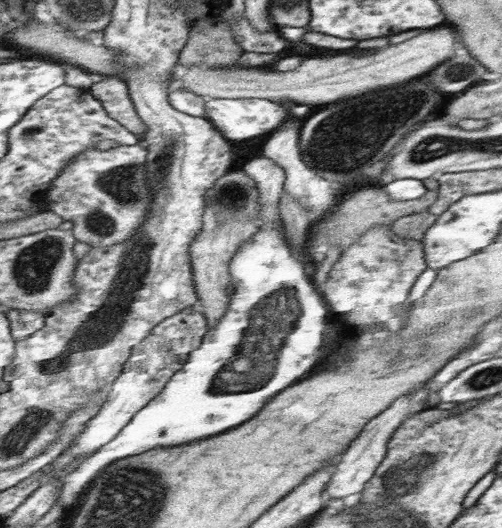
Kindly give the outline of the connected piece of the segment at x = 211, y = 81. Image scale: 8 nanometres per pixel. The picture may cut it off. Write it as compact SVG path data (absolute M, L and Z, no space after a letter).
M435 28L375 52L367 50L361 54L337 54L337 56L313 58L313 60L307 58L305 62L300 62L296 70L288 72L273 70L263 72L256 70L256 67L243 68L237 64L215 68L211 62L191 66L176 63L171 73L172 78L169 79L170 90L188 90L203 98L205 102L211 99L265 99L280 104L287 110L296 104L321 106L321 104L353 98L381 86L401 84L428 73L427 70L431 70L439 62L453 56L455 42L457 42L457 34L453 30Z

